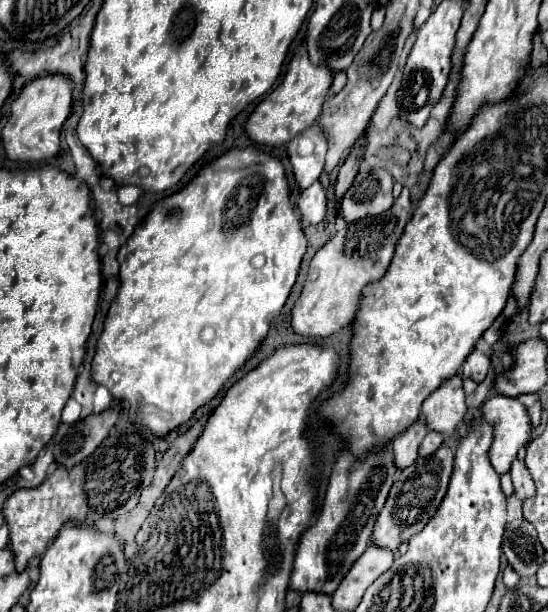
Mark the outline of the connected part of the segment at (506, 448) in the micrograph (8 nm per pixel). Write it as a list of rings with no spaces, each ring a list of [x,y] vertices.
[[[492,394],[482,406],[482,418],[494,424],[494,442],[490,448],[490,460],[496,472],[510,470],[520,448],[530,442],[530,414],[518,398]]]

